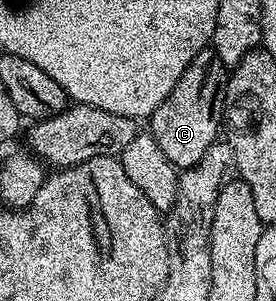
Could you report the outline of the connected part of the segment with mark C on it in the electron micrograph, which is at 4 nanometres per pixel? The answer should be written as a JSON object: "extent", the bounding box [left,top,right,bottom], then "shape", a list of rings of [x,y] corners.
{"extent":[148,46,227,168],"shape":[[[206,46],[191,58],[191,66],[183,70],[183,78],[175,82],[175,90],[166,98],[152,116],[148,117],[148,131],[159,142],[159,150],[167,154],[174,168],[194,168],[207,154],[213,144],[218,143],[225,115],[225,82],[227,66],[211,46]]]}

